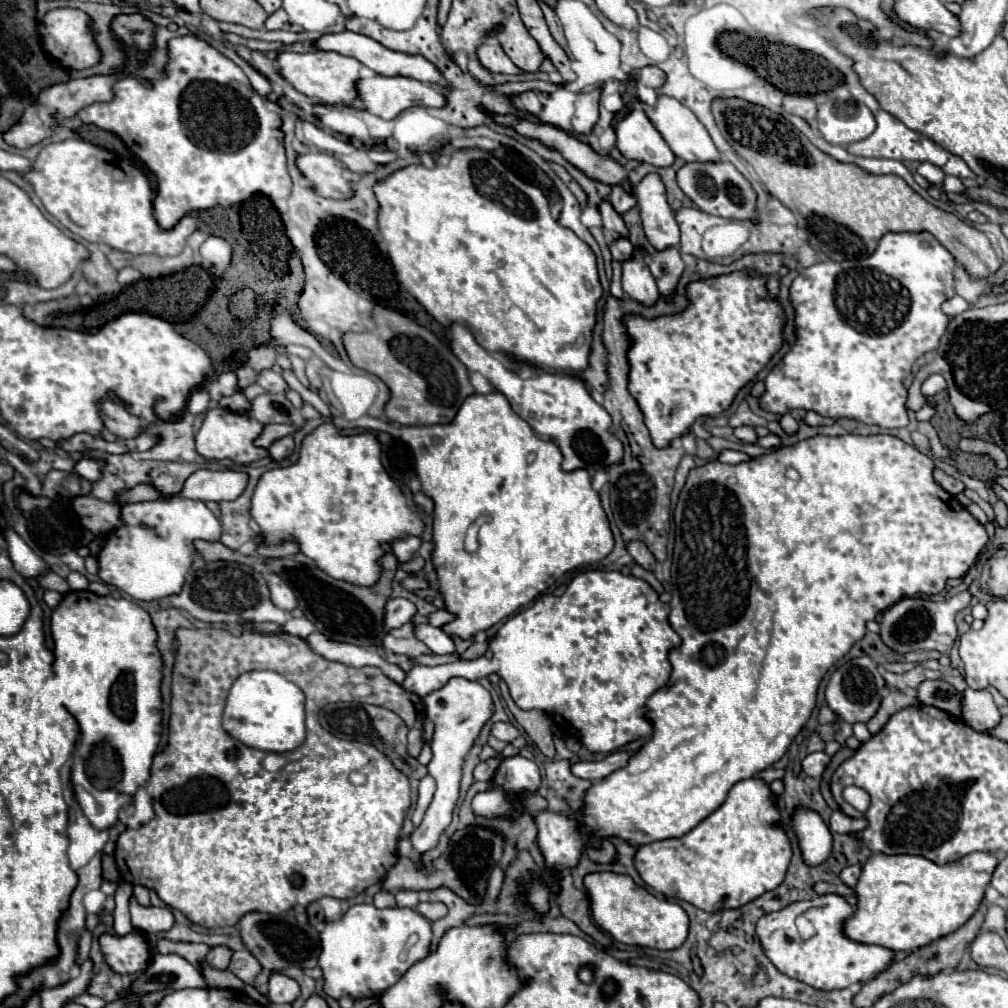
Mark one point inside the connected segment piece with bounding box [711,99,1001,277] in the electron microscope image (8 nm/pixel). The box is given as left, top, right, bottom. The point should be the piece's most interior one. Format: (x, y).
(843, 210)

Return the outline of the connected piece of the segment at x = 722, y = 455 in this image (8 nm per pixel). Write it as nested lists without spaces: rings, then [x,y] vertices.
[[[719,451],[719,461],[721,463],[741,463],[741,461],[749,461],[751,457],[747,453],[739,453],[739,451]]]

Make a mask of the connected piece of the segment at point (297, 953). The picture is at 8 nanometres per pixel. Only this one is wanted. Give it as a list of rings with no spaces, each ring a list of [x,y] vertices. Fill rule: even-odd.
[[[249,913],[239,921],[239,925],[241,925],[241,937],[243,937],[247,949],[251,949],[251,953],[257,957],[257,961],[263,967],[255,979],[255,989],[259,993],[267,993],[269,975],[273,971],[283,971],[287,967],[301,967],[301,969],[317,967],[317,959],[319,959],[319,951],[321,951],[319,933],[309,923],[301,925],[297,921],[297,917],[293,917],[291,913],[285,913],[285,915]]]

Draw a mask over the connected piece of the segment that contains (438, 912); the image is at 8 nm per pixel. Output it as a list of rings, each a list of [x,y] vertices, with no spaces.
[[[419,903],[419,905],[417,905],[417,911],[419,911],[423,917],[427,917],[429,921],[437,921],[437,919],[441,919],[441,917],[445,915],[441,903]]]

